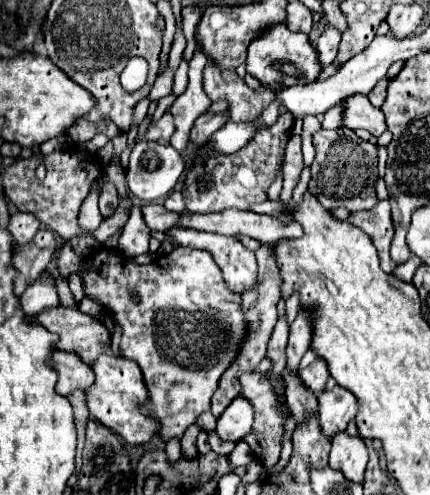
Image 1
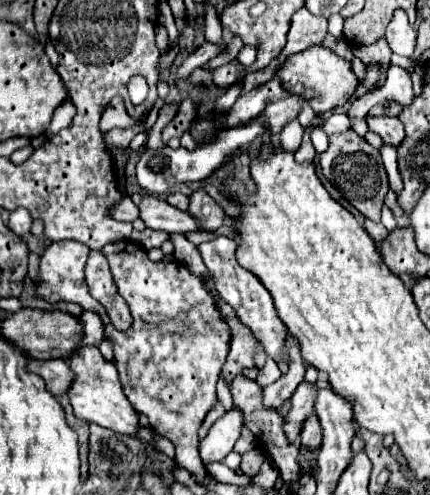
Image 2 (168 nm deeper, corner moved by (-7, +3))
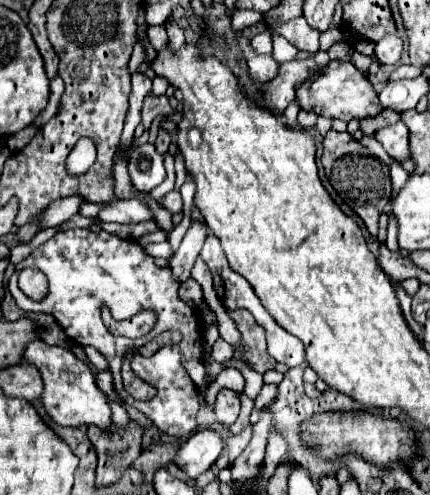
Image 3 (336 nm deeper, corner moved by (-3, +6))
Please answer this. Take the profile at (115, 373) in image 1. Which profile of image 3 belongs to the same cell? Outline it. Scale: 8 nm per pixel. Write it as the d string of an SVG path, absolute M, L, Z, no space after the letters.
M35 340L25 350L25 360L35 364L43 376L45 390L43 390L43 404L47 414L61 426L83 426L83 424L99 424L99 428L109 428L111 420L111 406L107 394L95 382L95 370L89 368L87 362L79 360L69 348L49 346L43 340Z

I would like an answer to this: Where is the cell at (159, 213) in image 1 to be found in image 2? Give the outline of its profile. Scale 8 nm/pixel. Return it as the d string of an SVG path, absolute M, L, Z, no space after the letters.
M127 195L127 197L123 197L121 201L117 201L115 205L113 205L113 209L111 209L111 217L113 219L117 219L117 221L135 221L137 217L139 217L139 209L137 209L137 205L131 201L131 197Z

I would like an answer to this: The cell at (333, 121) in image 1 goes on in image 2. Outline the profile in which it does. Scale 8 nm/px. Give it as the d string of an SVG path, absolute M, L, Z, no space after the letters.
M389 67L387 71L387 81L381 89L375 89L359 99L355 99L351 103L351 109L349 109L349 117L355 117L355 119L363 119L367 115L367 111L375 105L385 105L385 103L399 103L403 107L411 105L413 103L413 87L411 87L411 77L405 69L401 67Z

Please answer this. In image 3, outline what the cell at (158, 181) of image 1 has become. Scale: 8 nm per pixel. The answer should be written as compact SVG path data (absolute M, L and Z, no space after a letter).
M143 144L133 150L129 160L129 176L135 188L141 192L151 192L165 180L163 156L153 144Z

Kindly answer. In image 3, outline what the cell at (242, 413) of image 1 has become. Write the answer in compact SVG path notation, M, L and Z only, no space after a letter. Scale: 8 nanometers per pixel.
M201 430L181 444L175 462L187 472L189 478L197 478L207 472L223 452L223 438L215 430Z

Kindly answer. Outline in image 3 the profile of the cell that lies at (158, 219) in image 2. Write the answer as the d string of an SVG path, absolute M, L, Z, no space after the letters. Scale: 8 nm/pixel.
M131 198L131 200L119 200L111 206L105 206L99 216L97 216L101 222L121 222L121 224L131 224L131 222L145 222L145 220L153 220L153 210L137 200L137 198Z

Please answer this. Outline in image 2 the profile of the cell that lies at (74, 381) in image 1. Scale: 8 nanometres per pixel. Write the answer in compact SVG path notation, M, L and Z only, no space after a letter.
M47 359L47 361L29 361L27 371L45 379L47 391L53 395L63 395L71 385L71 369L63 359Z

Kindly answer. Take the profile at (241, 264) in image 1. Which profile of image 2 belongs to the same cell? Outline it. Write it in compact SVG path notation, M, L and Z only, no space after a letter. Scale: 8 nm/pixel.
M215 237L213 241L201 243L199 245L199 253L203 257L205 267L209 269L211 279L215 281L215 289L219 293L219 297L233 307L235 315L239 317L239 321L251 329L251 333L255 335L255 339L263 345L263 351L267 353L267 357L271 357L275 363L289 363L289 351L285 351L285 339L287 339L287 329L283 327L283 321L279 319L279 315L275 315L275 307L273 307L273 299L269 295L269 291L259 283L259 279L255 279L255 275L251 275L249 271L243 271L243 267L239 267L237 259L235 259L235 247L237 243L229 237Z

